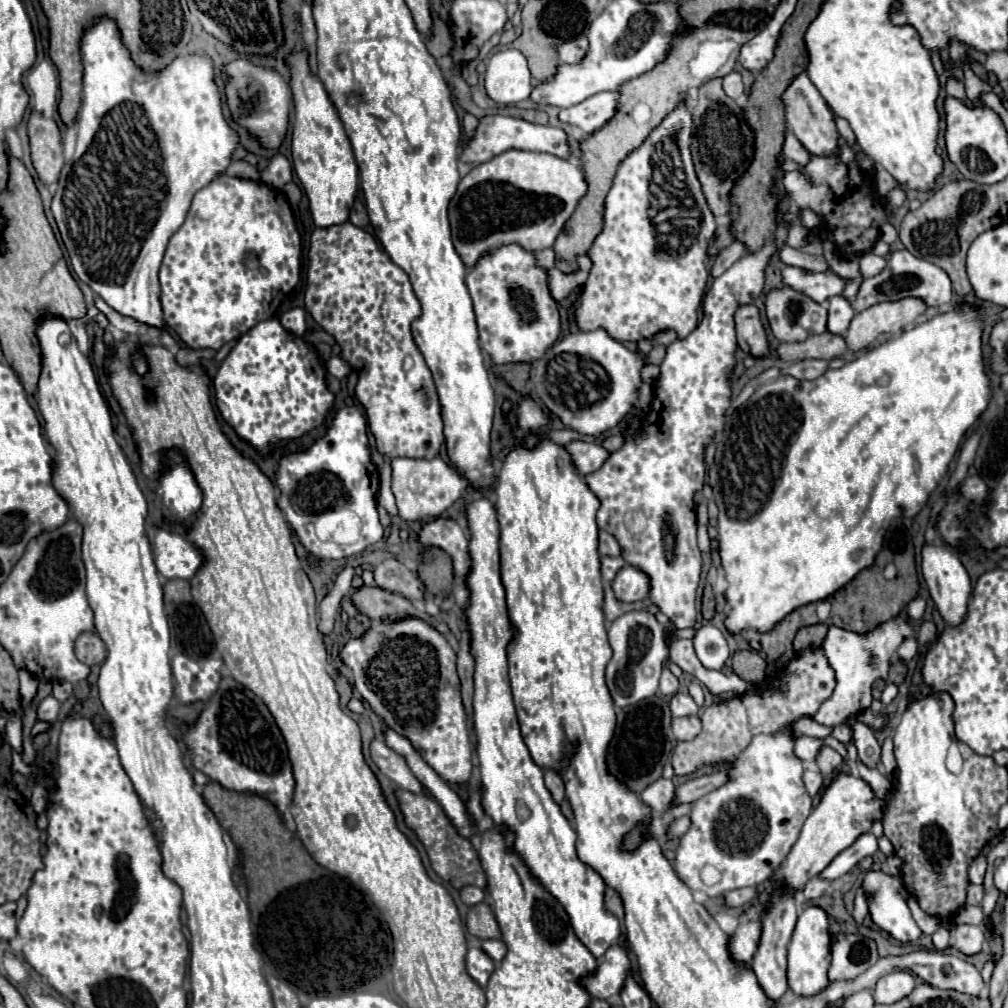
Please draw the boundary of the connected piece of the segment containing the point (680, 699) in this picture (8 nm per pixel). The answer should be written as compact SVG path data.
M678 691L678 693L670 699L670 709L672 709L672 717L686 717L686 715L696 715L700 707L698 707L696 701L690 697L690 693Z

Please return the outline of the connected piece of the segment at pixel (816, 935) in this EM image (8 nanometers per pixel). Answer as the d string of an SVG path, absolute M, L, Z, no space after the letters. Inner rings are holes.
M810 905L802 911L796 921L792 941L788 947L788 987L796 995L814 995L828 985L828 971L830 965L830 921L828 913L816 905Z

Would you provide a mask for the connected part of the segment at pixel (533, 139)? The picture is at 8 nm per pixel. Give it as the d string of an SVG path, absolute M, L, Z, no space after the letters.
M490 115L490 117L482 117L480 125L476 129L476 135L472 137L472 141L468 143L466 149L462 149L460 159L468 165L476 165L476 163L484 163L490 161L492 157L508 151L508 149L520 149L520 151L544 151L544 153L552 153L556 157L568 159L570 157L570 145L568 145L568 135L564 129L560 127L552 127L552 125L538 125L538 123L530 123L524 119L516 119L516 117L508 117L508 115Z

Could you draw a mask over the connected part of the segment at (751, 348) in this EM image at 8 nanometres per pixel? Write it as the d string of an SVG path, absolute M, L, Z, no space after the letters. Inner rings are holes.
M740 305L740 309L734 313L734 321L738 347L752 357L768 355L768 341L758 309L754 305Z

